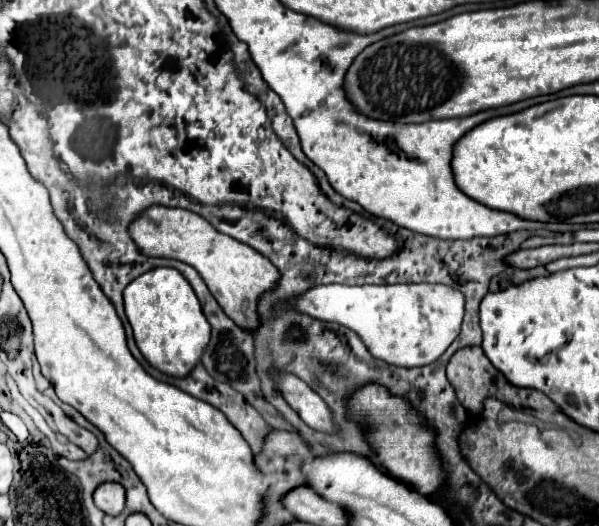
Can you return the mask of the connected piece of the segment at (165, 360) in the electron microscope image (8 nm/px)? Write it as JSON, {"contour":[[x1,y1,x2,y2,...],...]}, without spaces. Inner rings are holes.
{"contour":[[154,268,138,276,124,290,124,306,136,344,154,368,180,378,200,362,212,330,192,286,178,270]]}

